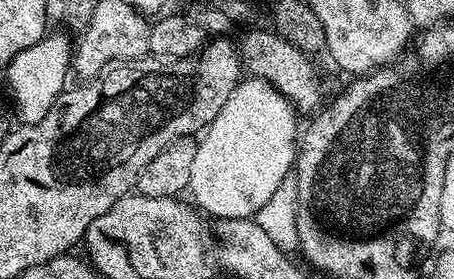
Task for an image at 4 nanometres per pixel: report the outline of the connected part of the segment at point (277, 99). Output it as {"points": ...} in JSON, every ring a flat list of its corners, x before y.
{"points":[[242,80,238,82,231,92,231,96,227,96,227,104,223,104,223,108,219,108,219,116,215,116,215,120,211,120,200,135,188,188,188,193,190,195,193,194,194,199,192,198,192,201,194,203,199,202,206,210,204,210,204,213,206,215,214,214,214,219,217,220,222,218,253,218,257,215,259,208,263,208,263,204,267,204,267,200,271,200,271,195,274,194,275,188,279,188,279,184,285,178,290,177,291,171,294,169,295,159,299,153,299,125,297,126,296,117,298,118,298,115,295,113,291,103,271,84,260,80]]}

